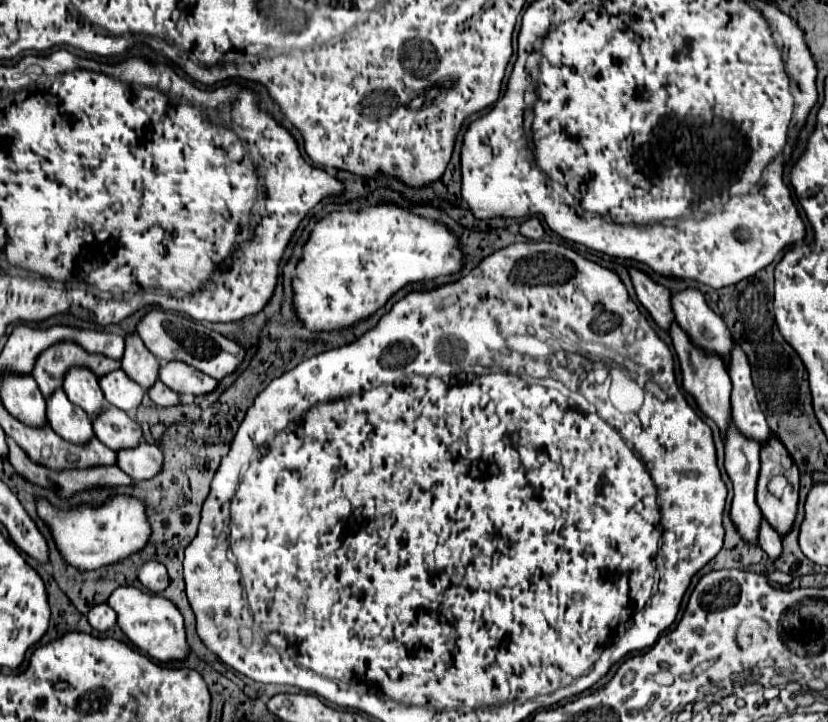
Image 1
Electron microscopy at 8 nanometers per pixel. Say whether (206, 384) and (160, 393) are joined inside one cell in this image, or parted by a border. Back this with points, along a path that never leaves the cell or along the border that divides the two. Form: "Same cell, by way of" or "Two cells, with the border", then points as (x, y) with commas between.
Two cells, with the border (159, 379), (164, 384), (166, 384), (168, 388), (171, 388), (177, 395), (181, 396)

